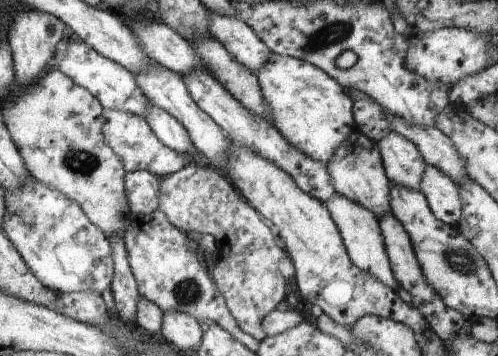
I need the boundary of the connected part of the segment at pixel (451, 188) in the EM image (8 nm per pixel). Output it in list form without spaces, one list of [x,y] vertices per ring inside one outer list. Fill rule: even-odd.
[[[427,165],[422,179],[420,179],[419,190],[427,197],[427,203],[437,218],[449,224],[452,228],[458,225],[462,216],[462,201],[455,182],[447,174],[444,174],[438,167]]]

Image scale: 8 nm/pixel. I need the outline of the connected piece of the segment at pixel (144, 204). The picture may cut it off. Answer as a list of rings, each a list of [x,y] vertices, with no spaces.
[[[144,169],[124,175],[126,204],[132,213],[150,214],[159,208],[159,186],[162,178]]]

